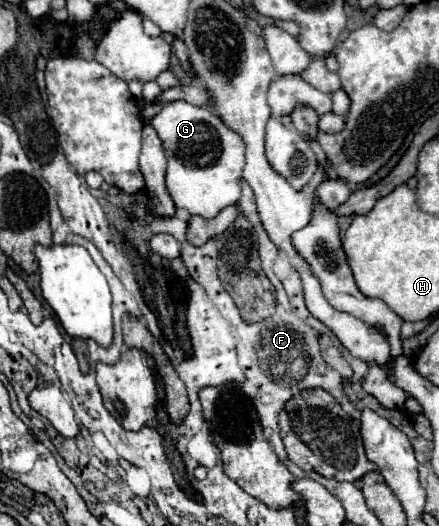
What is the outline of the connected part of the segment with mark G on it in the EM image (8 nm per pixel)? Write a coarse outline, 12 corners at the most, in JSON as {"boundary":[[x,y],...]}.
{"boundary":[[185,100],[153,120],[175,206],[215,218],[241,196],[245,144]]}

